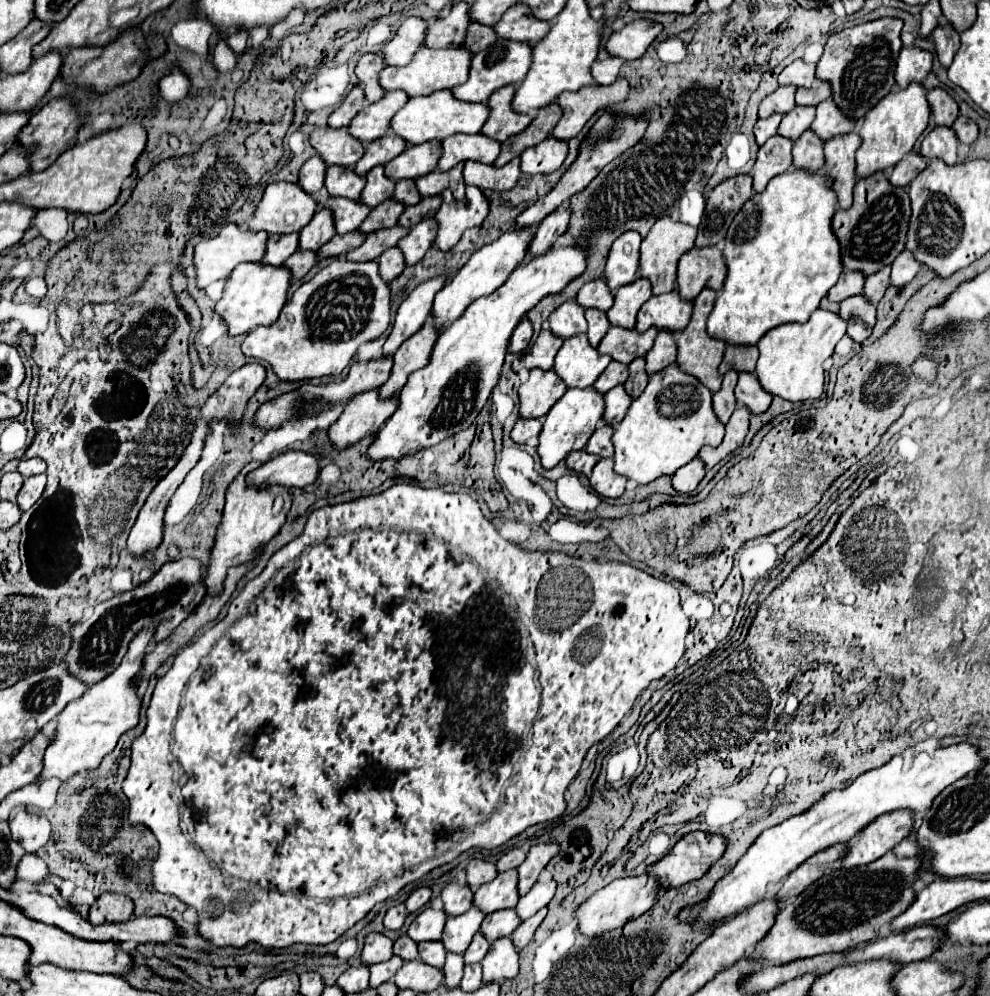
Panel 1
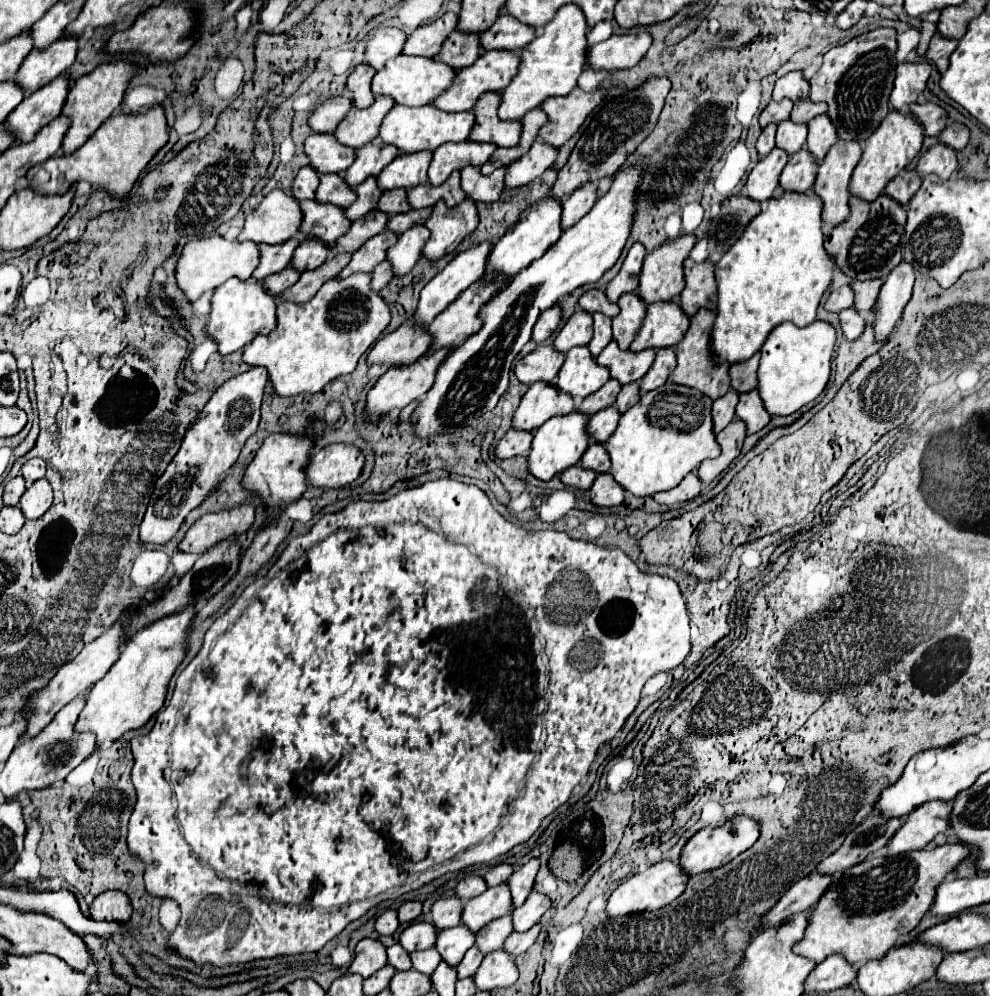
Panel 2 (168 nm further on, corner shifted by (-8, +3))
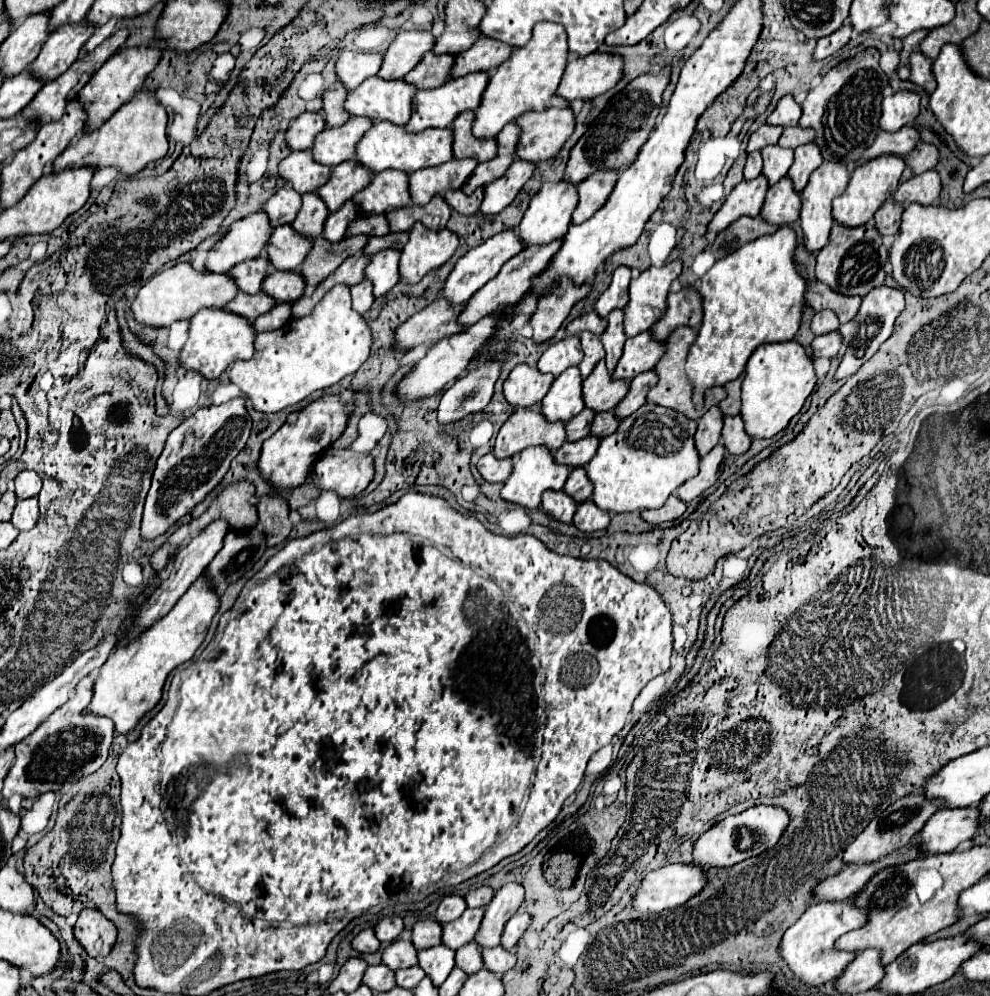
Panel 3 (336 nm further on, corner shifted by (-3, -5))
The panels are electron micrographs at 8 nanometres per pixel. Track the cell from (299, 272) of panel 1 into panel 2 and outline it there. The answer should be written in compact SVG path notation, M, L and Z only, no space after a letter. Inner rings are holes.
M286 267L286 269L282 269L280 273L276 273L276 275L272 275L272 277L266 277L266 279L262 281L262 285L264 285L264 289L270 289L272 295L278 295L278 293L290 289L290 287L298 281L298 277L300 277L300 273L298 273L296 269Z

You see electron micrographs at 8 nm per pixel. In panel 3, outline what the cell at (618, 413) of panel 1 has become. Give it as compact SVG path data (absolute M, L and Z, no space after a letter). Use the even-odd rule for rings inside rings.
M587 435L579 441L565 441L565 445L555 451L555 461L561 461L571 467L585 467L597 453L597 445L599 437L595 435Z

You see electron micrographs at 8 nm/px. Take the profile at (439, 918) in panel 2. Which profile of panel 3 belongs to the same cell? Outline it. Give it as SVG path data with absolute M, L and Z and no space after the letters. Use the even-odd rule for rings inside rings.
M421 919L413 925L413 939L411 941L417 949L427 949L427 947L441 943L441 933L443 933L443 925L439 921Z

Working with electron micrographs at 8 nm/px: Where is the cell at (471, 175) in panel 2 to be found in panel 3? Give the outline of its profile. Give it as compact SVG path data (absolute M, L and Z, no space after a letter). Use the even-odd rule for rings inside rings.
M479 187L479 189L475 189L473 195L465 195L461 189L455 189L455 191L451 189L443 197L445 197L445 201L447 201L447 205L451 209L455 209L455 211L459 211L463 215L475 215L479 211L479 207L481 207L483 195L485 195L485 189Z

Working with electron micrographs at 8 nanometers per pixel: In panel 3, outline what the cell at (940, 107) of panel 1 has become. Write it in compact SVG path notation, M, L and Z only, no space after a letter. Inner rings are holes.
M901 127L895 133L889 131L881 131L877 135L877 139L873 141L873 145L867 149L867 153L863 153L863 157L859 159L859 165L869 161L869 157L879 157L883 153L893 153L893 155L909 155L915 147L919 145L919 131L915 127Z

